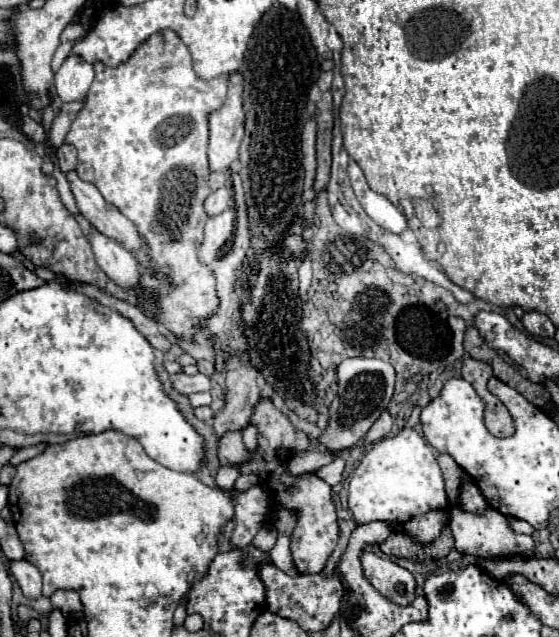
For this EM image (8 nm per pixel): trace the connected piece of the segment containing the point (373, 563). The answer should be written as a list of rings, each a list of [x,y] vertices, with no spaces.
[[[364,553],[362,555],[362,567],[364,567],[366,579],[390,603],[406,607],[416,599],[414,575],[410,571],[406,571],[404,567],[396,565],[394,561],[390,561],[388,557]]]

